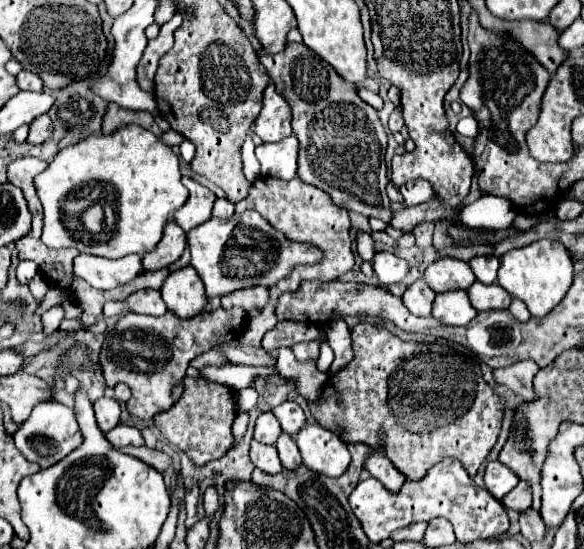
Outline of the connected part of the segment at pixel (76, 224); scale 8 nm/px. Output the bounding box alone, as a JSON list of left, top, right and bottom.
[34,126,188,258]

